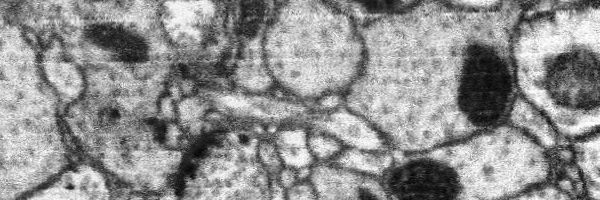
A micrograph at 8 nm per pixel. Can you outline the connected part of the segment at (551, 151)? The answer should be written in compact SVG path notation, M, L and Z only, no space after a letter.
M521 94L514 98L512 108L508 115L508 123L522 128L524 132L530 133L544 149L548 149L548 157L552 160L552 169L557 177L556 165L560 162L556 159L556 148L558 148L558 133L550 121L536 107L528 102Z

